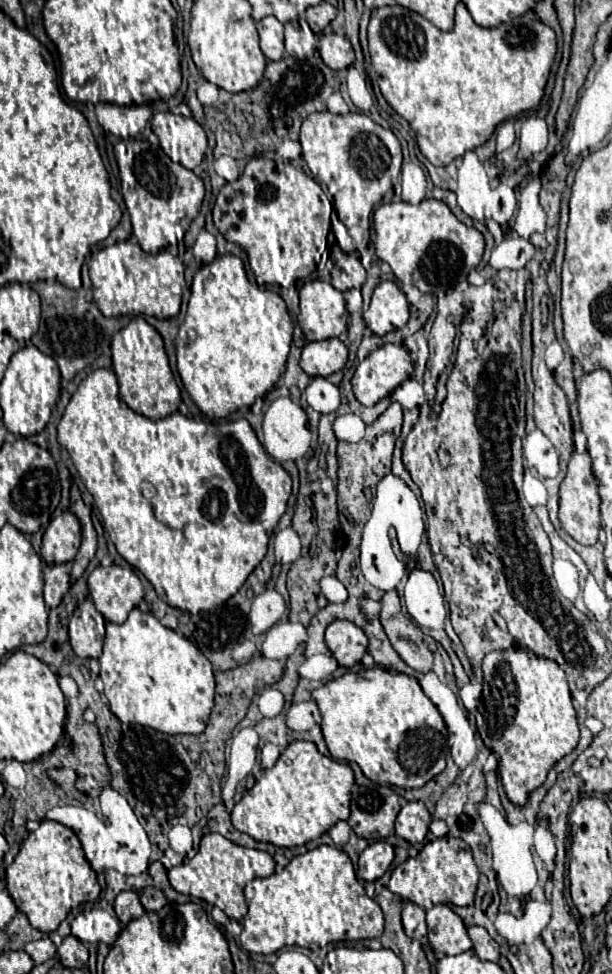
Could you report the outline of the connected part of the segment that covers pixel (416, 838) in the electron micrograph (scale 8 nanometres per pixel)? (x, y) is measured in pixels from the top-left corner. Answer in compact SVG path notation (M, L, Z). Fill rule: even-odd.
M420 800L406 802L396 818L396 836L404 838L410 844L422 842L428 834L430 822L432 822L432 816L424 808L424 804L420 804Z

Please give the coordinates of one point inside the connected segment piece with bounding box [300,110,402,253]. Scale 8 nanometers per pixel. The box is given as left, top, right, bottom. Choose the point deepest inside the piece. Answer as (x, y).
(328, 141)

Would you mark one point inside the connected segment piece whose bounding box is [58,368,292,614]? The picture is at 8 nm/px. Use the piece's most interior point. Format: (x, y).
(150, 479)

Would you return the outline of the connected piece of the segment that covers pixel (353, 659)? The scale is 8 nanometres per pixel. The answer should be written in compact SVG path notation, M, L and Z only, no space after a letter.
M336 620L326 628L326 644L336 658L338 666L350 668L362 660L366 654L368 638L362 628L348 620Z

